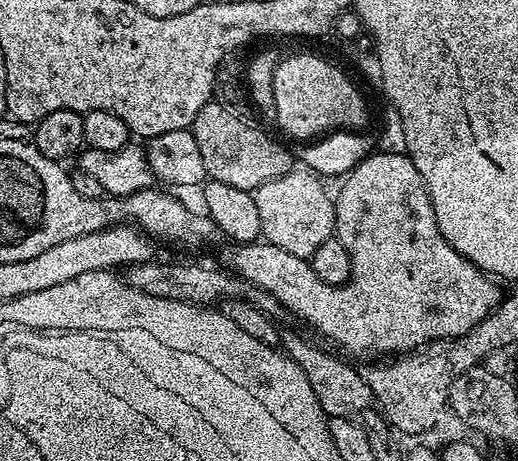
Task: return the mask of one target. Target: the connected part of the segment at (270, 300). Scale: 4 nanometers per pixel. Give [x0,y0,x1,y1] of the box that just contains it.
[125,258,281,318]

